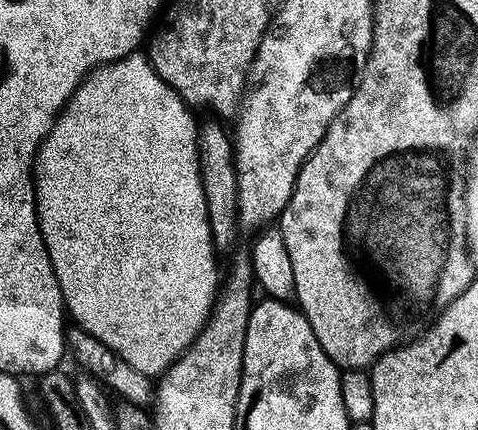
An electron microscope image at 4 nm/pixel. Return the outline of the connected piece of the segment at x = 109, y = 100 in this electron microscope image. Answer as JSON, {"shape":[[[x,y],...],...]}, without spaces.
{"shape":[[[146,54],[126,55],[123,59],[87,72],[86,79],[71,94],[71,100],[63,106],[50,133],[40,145],[35,165],[35,212],[39,214],[43,244],[47,246],[70,318],[72,315],[78,326],[103,342],[113,354],[121,356],[129,365],[150,377],[162,375],[195,340],[211,314],[221,283],[221,271],[215,268],[217,252],[211,242],[205,189],[199,168],[199,127],[191,115],[194,115],[192,108],[156,73]]]}

